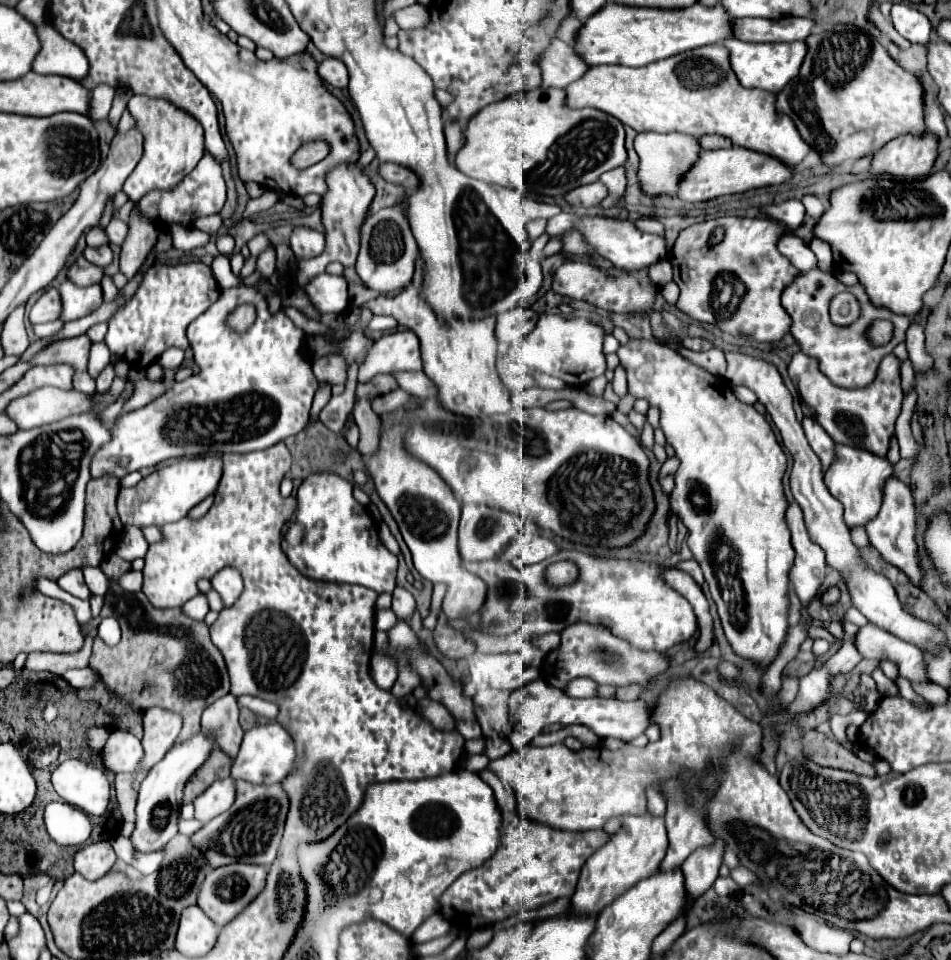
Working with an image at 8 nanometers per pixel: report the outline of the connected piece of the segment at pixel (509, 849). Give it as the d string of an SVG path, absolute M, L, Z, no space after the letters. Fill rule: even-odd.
M488 765L479 772L479 776L494 790L498 810L502 814L502 840L490 862L462 874L462 878L456 878L456 882L440 898L442 914L446 914L446 920L460 930L470 930L470 924L472 930L488 928L498 920L518 914L522 908L536 910L560 896L570 896L576 888L584 862L598 850L598 846L608 842L608 834L604 830L554 830L520 816L516 798L504 790L498 776L488 770Z

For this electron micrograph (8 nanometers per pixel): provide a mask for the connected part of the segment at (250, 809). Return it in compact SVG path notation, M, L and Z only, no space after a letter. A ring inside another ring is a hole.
M236 780L236 802L232 804L232 808L210 820L198 832L194 832L190 836L190 842L194 842L194 846L198 844L198 850L204 850L206 862L210 862L212 868L234 862L270 866L276 858L286 814L288 796L280 784L260 786Z

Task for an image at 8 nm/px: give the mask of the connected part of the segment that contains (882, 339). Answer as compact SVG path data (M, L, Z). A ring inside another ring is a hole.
M880 320L880 322L874 322L868 332L870 332L870 334L868 334L870 340L872 340L876 346L882 346L882 344L886 344L886 342L892 338L892 324L886 322L886 320Z

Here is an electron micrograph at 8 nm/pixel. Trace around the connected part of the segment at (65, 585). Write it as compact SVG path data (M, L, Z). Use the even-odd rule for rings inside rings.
M74 568L74 570L66 572L64 576L60 576L58 578L58 586L62 590L70 592L72 596L80 598L80 600L88 600L90 598L90 590L88 590L88 586L84 582L84 574L82 574L80 568Z

